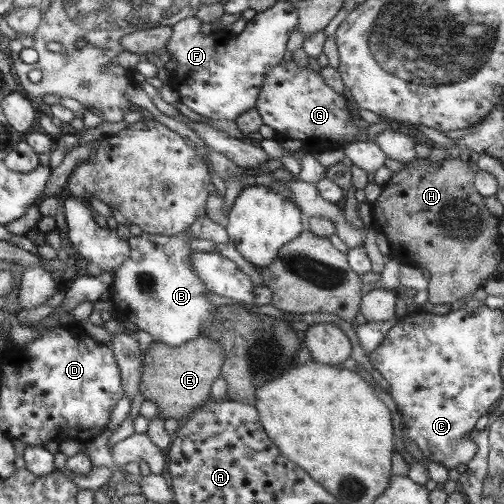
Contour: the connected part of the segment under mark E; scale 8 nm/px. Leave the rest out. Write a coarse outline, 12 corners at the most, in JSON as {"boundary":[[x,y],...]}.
{"boundary":[[152,341],[138,391],[179,422],[211,400],[224,349]]}

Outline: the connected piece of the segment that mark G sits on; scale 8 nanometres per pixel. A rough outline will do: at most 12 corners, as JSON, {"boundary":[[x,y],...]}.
{"boundary":[[293,61],[265,73],[254,109],[311,156],[357,137],[346,100]]}

